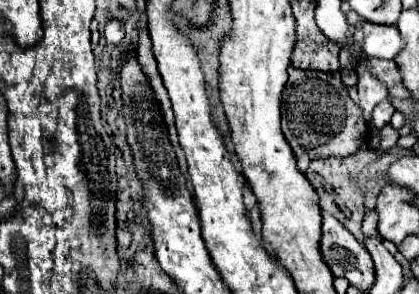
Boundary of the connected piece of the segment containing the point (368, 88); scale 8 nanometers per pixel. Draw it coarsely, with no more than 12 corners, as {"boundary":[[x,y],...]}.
{"boundary":[[362,64],[358,66],[358,106],[364,120],[372,108],[388,98],[380,84]]}

